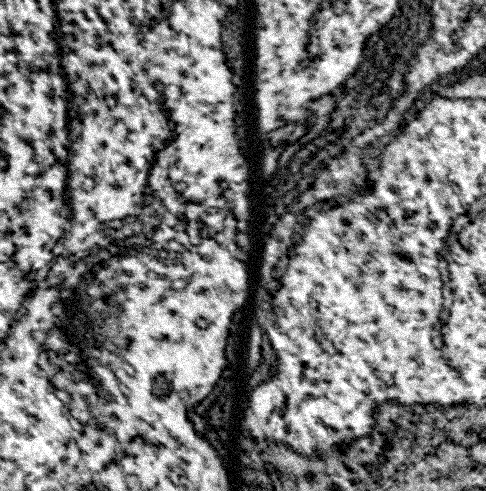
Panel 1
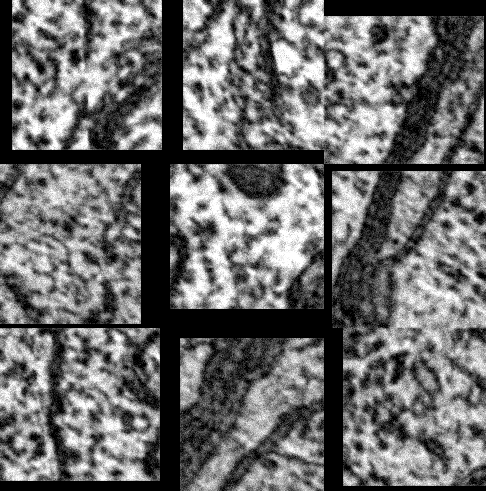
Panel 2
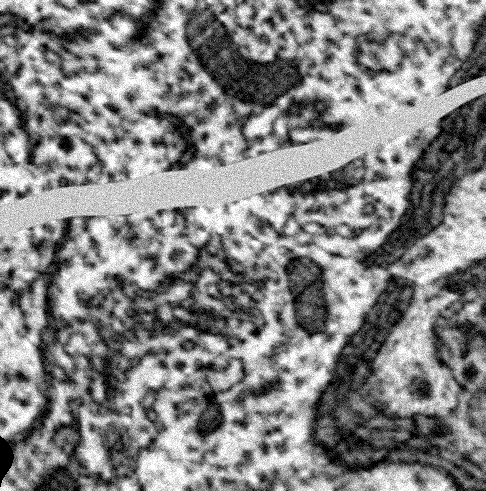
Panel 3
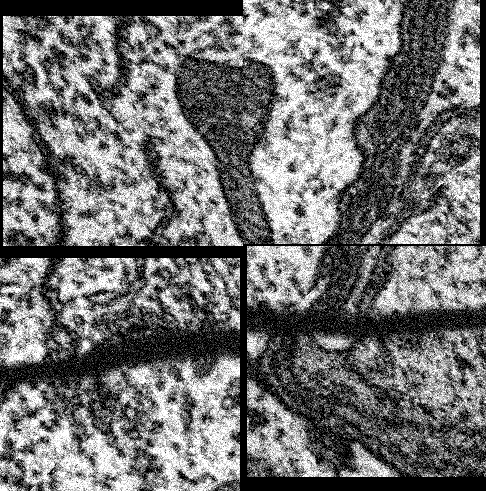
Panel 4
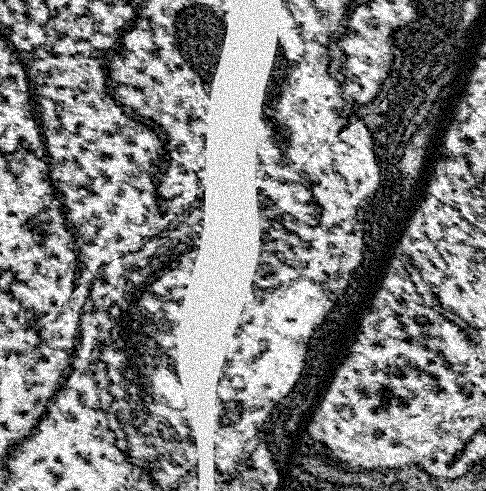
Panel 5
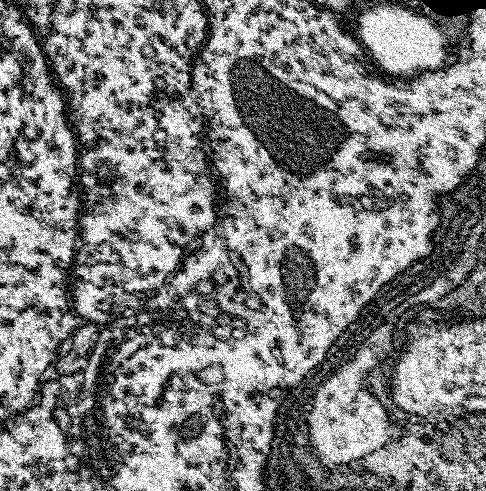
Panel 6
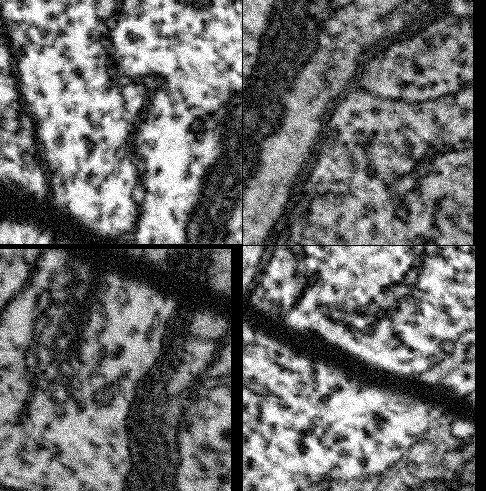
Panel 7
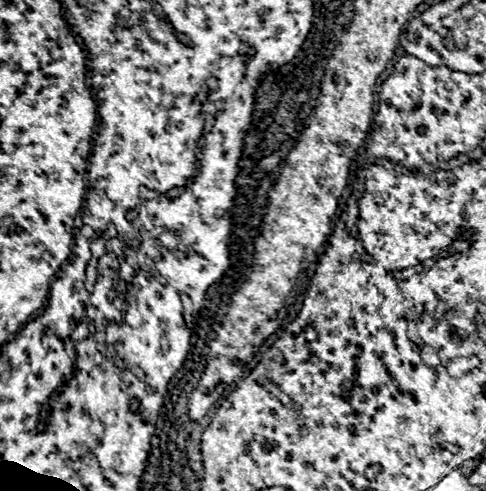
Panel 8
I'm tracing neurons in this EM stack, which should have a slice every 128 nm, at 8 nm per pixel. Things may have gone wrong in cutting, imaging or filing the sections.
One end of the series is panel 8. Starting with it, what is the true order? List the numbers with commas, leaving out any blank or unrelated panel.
8, 7, 2, 5, 1, 4, 6, 3

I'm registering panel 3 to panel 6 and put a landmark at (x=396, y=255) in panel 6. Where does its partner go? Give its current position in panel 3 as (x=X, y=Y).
(x=354, y=220)

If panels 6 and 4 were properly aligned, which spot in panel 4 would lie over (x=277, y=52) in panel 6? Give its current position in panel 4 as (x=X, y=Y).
(x=232, y=48)

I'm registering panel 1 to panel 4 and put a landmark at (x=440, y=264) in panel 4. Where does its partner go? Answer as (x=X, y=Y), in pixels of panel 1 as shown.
(x=376, y=279)

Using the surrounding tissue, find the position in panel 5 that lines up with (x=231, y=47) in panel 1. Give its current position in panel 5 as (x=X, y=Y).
(x=188, y=61)

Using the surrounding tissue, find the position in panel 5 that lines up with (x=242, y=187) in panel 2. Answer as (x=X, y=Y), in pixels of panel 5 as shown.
(x=195, y=53)

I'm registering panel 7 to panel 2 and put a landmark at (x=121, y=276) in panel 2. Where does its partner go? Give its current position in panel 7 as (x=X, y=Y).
(x=428, y=261)

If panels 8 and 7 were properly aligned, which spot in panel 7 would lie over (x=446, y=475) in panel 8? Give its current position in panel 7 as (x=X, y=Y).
(x=418, y=439)

